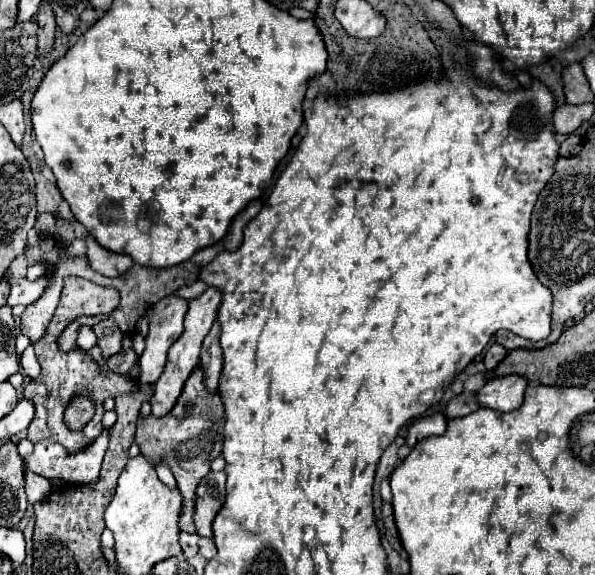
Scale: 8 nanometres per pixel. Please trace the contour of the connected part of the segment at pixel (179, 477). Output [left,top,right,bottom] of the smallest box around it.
[135,365,225,533]

